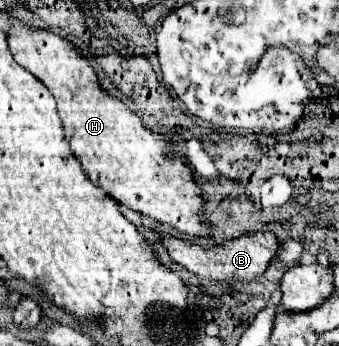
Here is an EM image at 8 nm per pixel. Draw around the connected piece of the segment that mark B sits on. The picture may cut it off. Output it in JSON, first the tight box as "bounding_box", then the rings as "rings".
{"bounding_box":[162,232,280,284],"rings":[[[272,232],[248,234],[248,236],[242,236],[238,240],[218,244],[216,248],[210,248],[210,250],[206,250],[202,246],[196,246],[196,244],[190,244],[190,242],[184,242],[184,240],[178,240],[178,238],[172,238],[172,236],[162,236],[162,242],[168,248],[170,258],[176,264],[188,268],[198,278],[212,280],[212,282],[226,282],[226,284],[252,282],[252,280],[262,278],[262,274],[268,270],[270,262],[274,260],[274,256],[280,248],[278,238]]]}

